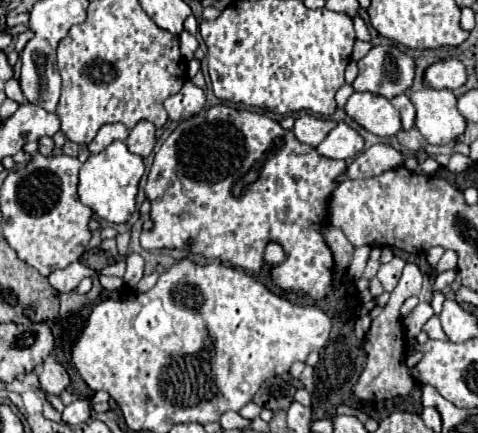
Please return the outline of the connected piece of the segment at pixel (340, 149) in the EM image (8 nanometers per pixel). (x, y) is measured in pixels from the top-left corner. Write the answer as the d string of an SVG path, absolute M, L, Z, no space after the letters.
M340 122L316 150L326 158L346 160L354 158L364 150L364 138L356 130L352 130L346 122Z

